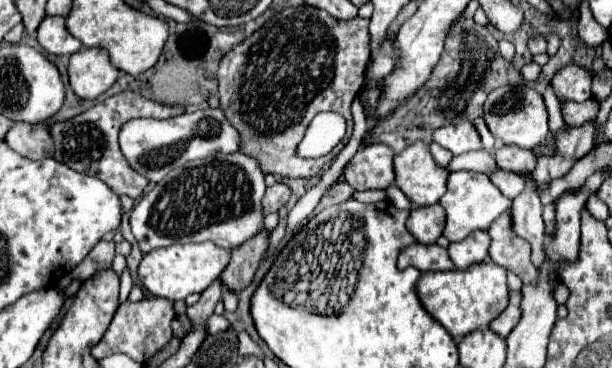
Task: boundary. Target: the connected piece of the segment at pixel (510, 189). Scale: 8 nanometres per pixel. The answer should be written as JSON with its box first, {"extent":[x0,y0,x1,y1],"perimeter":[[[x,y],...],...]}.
{"extent":[491,170,527,200],"perimeter":[[[497,170],[495,174],[491,174],[491,180],[511,200],[527,188],[527,176],[521,176],[521,174],[511,174],[511,172]]]}

